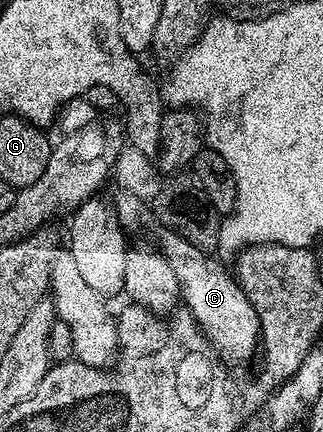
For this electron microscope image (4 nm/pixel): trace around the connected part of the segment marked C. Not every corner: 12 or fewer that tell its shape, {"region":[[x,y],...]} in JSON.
{"region":[[183,235],[157,250],[181,302],[227,364],[260,347],[260,321],[237,278]]}

